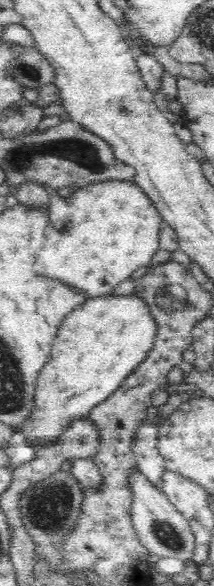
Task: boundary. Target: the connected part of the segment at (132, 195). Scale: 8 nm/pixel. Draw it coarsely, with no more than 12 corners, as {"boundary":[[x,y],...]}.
{"boundary":[[133,180],[52,189],[38,267],[108,295],[161,250]]}

